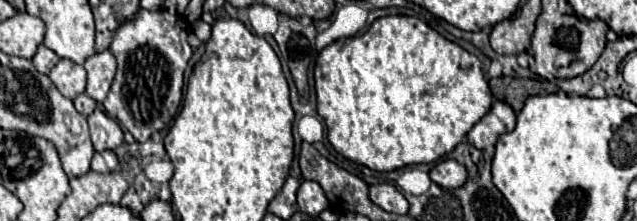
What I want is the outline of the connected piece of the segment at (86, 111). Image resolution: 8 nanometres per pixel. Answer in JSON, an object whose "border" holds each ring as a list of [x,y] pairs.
{"border":[[[81,93],[73,103],[75,103],[75,109],[77,109],[81,115],[85,115],[85,117],[91,115],[91,113],[95,111],[95,107],[97,107],[97,103],[95,103],[87,93]]]}

